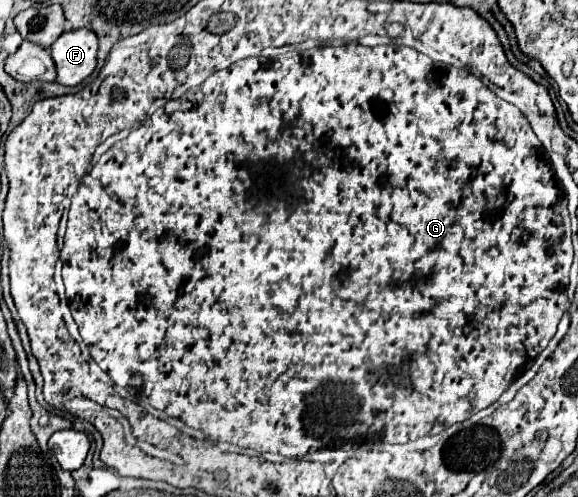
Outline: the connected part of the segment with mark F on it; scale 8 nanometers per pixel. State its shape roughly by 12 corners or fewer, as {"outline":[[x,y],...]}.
{"outline":[[89,28],[63,32],[51,46],[57,82],[79,86],[97,66]]}

